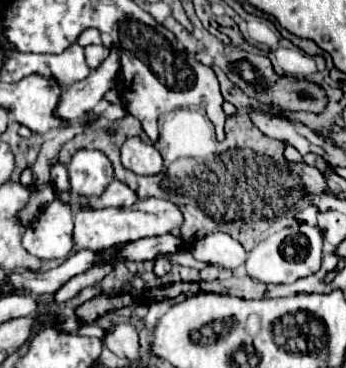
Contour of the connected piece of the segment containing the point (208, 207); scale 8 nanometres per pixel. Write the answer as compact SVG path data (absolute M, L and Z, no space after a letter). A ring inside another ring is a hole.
M126 115L120 121L102 121L102 125L88 127L84 133L72 137L68 143L62 145L58 163L68 165L72 155L78 149L98 149L106 153L106 157L114 165L114 173L120 181L132 187L140 199L158 197L176 203L184 211L184 225L178 231L178 237L192 243L202 239L208 233L222 231L242 243L246 251L256 245L258 233L258 219L260 219L260 233L270 227L272 219L286 215L292 207L296 207L298 199L306 193L328 193L328 185L324 175L306 163L290 163L284 159L284 143L266 137L248 115L234 115L226 119L226 139L218 143L216 155L218 161L212 167L206 163L204 169L192 169L190 179L168 177L168 169L162 169L160 175L136 175L122 167L120 163L120 147L130 137L148 139L142 131L142 125L132 115Z

